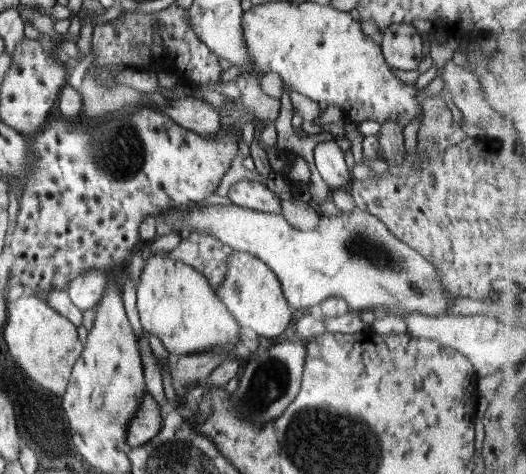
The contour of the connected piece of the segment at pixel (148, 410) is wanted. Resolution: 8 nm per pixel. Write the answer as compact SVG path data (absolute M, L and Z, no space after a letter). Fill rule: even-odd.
M149 391L143 394L143 402L139 410L129 421L126 436L128 448L149 442L161 431L164 420L161 417L160 405L153 399Z

